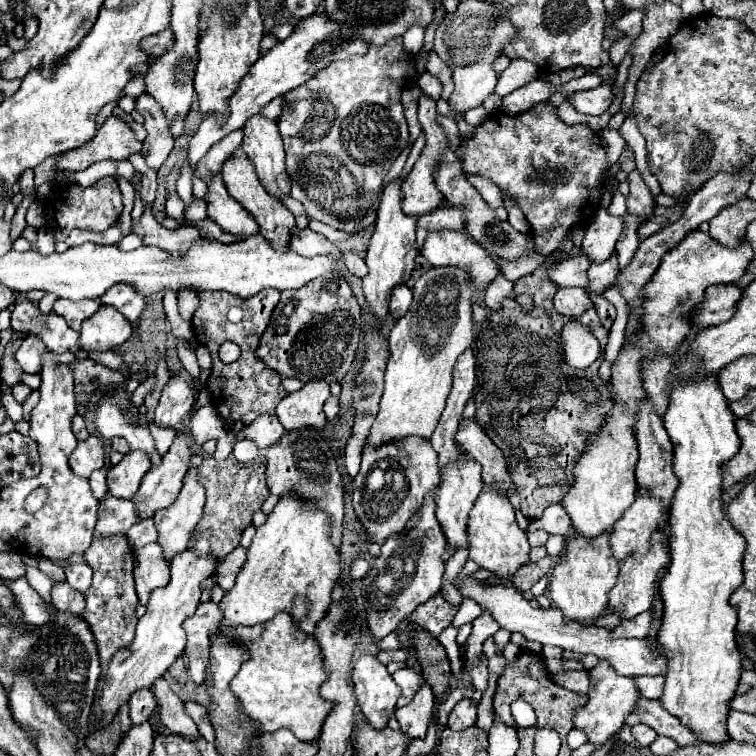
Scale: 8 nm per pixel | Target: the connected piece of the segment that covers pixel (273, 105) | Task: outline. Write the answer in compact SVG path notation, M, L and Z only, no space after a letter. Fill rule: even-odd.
M280 95L268 103L264 109L262 109L262 113L267 118L276 119L280 116L282 111L282 104L284 101L284 96Z

